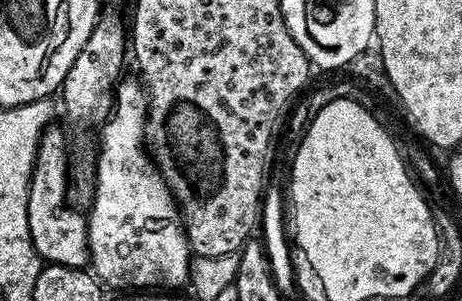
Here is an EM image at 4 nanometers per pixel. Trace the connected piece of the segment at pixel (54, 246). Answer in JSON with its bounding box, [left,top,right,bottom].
[28,124,90,268]

